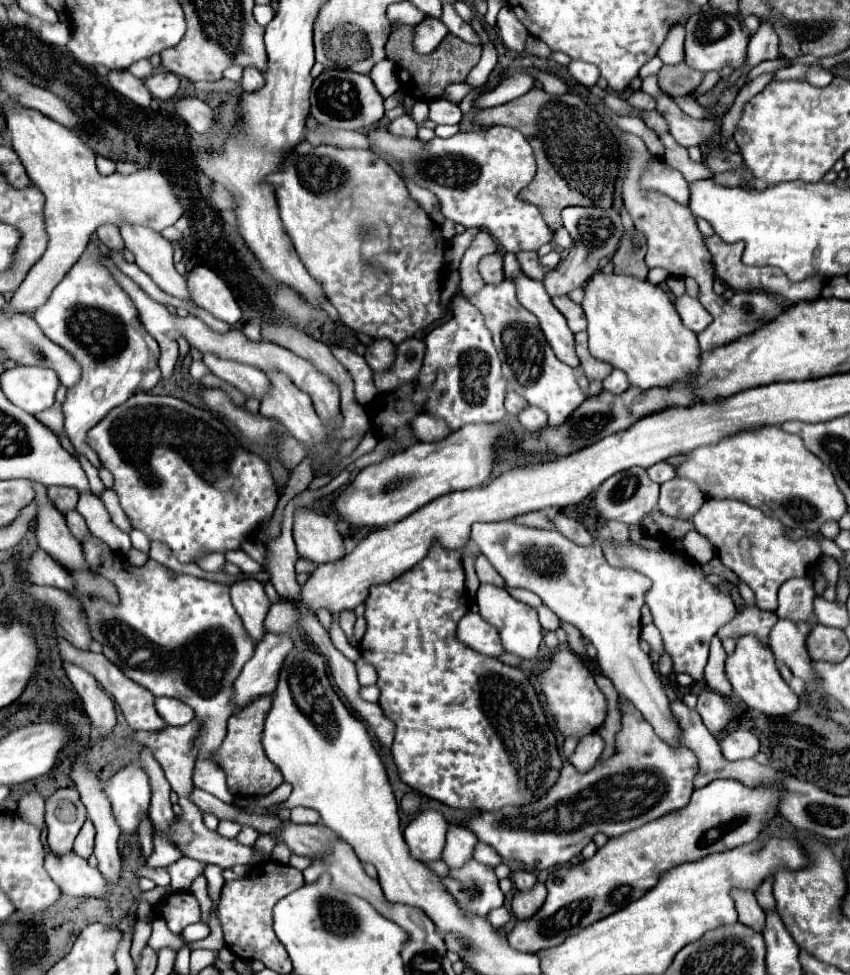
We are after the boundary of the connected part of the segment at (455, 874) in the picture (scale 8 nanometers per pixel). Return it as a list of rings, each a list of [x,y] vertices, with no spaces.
[[[469,862],[461,870],[451,870],[449,878],[443,878],[447,890],[455,896],[457,904],[477,916],[487,916],[491,910],[503,906],[503,892],[493,868]]]

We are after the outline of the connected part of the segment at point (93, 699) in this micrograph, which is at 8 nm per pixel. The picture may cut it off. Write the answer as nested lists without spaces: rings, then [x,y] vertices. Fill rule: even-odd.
[[[65,662],[63,668],[71,684],[79,692],[83,700],[83,708],[87,716],[91,718],[91,724],[107,732],[113,730],[117,724],[117,714],[115,714],[115,702],[111,700],[111,696],[107,696],[107,692],[97,684],[97,680],[91,674],[87,674],[85,670],[81,670],[79,666]]]

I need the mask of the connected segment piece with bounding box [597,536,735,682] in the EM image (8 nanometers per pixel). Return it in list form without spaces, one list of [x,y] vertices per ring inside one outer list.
[[[597,536],[597,540],[605,540],[605,554],[609,562],[615,566],[633,566],[641,574],[645,574],[653,586],[649,596],[645,596],[647,606],[653,614],[653,624],[659,628],[663,638],[663,650],[673,658],[673,672],[685,672],[695,682],[703,680],[703,668],[707,664],[709,642],[717,634],[719,626],[725,626],[733,614],[735,604],[727,594],[715,590],[701,570],[701,566],[685,552],[657,552],[645,550],[637,544],[633,546],[619,546],[611,538]]]

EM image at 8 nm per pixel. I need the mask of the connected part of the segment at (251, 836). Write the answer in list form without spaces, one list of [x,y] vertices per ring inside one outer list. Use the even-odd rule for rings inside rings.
[[[243,826],[240,833],[237,835],[236,840],[240,841],[244,845],[253,846],[255,840],[257,840],[259,834],[248,826]]]

